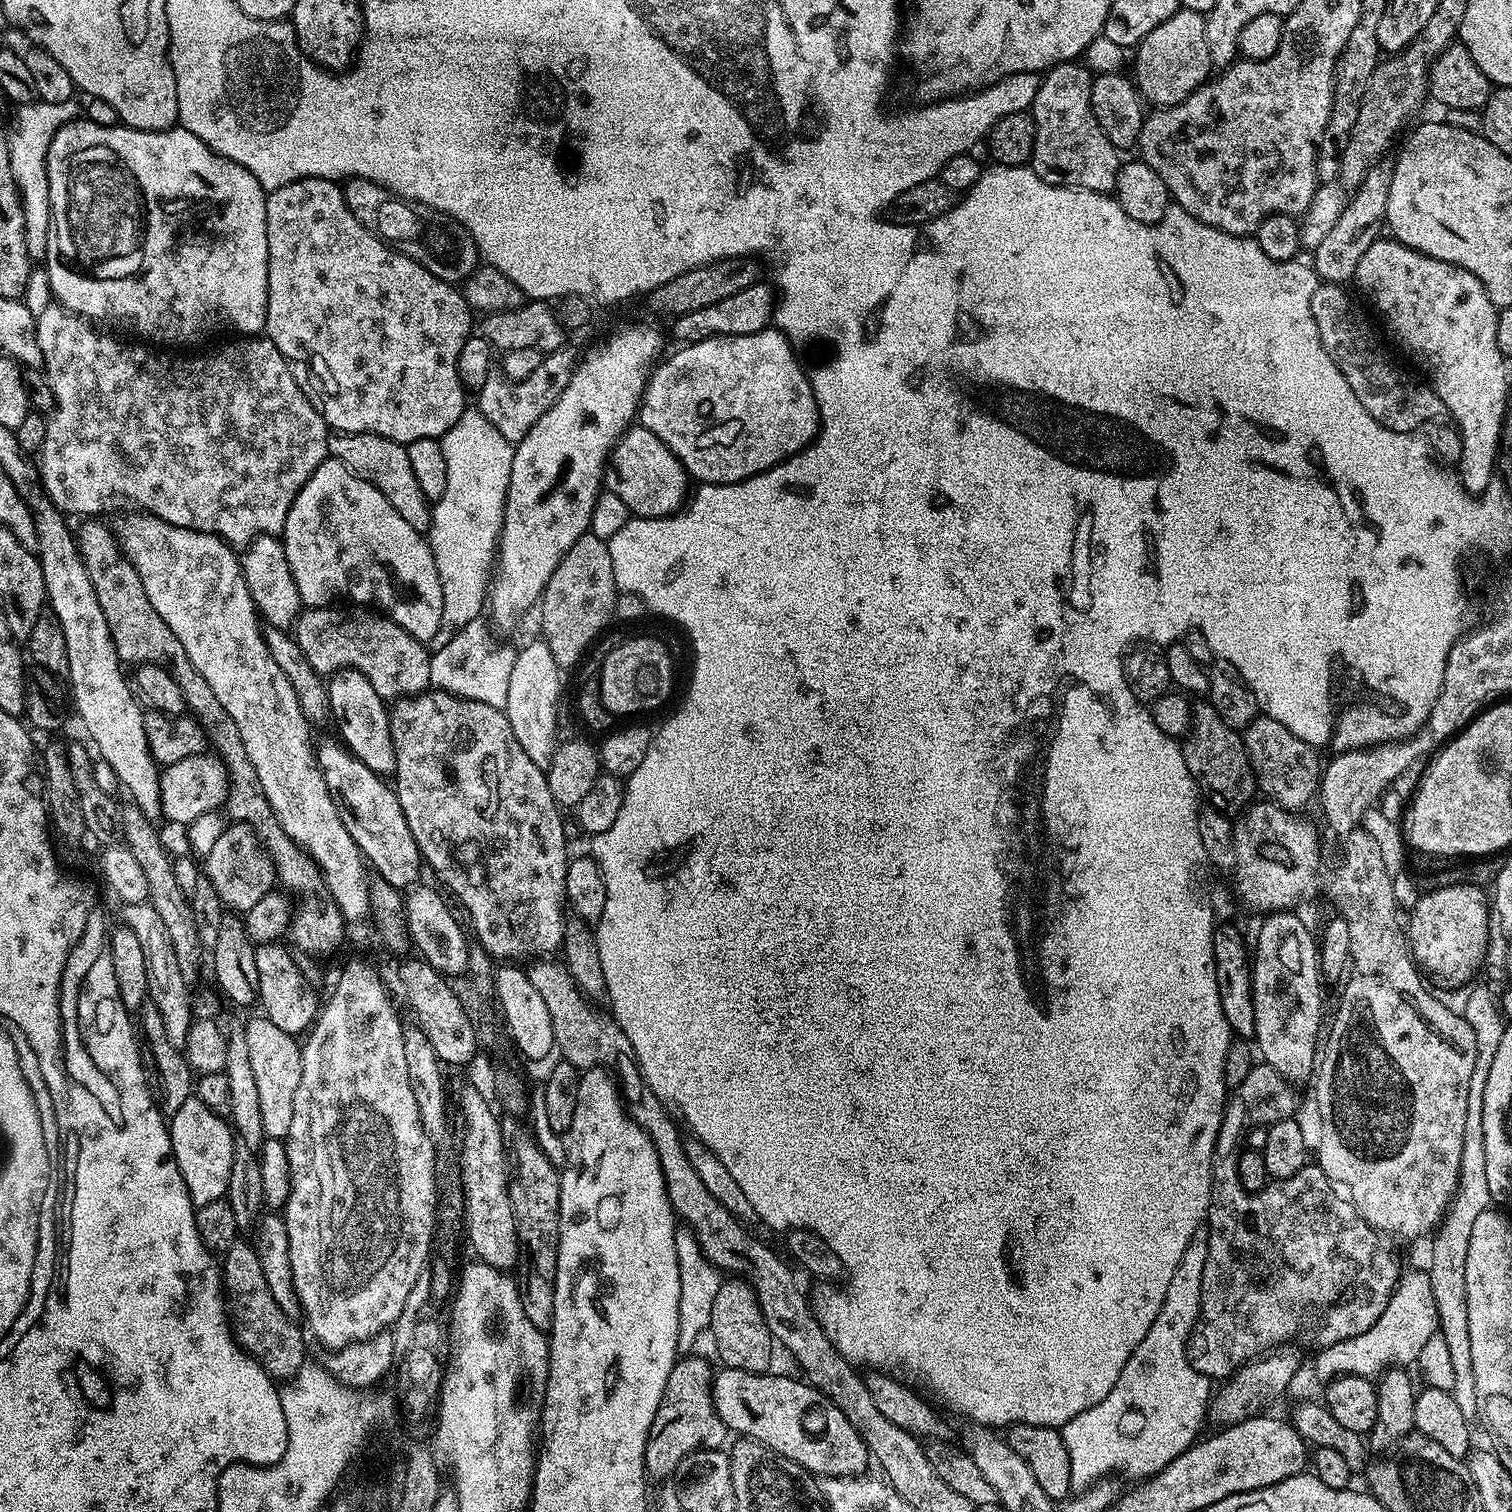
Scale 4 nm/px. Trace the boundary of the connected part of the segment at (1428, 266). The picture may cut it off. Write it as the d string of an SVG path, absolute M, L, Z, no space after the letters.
M1394 238L1387 239L1373 240L1370 250L1362 254L1354 284L1372 299L1393 338L1412 355L1411 363L1438 394L1443 411L1452 415L1451 423L1458 429L1462 442L1458 461L1460 482L1465 492L1479 494L1494 482L1492 467L1498 464L1496 450L1500 446L1500 431L1504 428L1504 411L1508 408L1508 364L1499 352L1495 330L1498 309L1490 302L1482 282L1465 268L1430 258L1410 246L1399 244Z

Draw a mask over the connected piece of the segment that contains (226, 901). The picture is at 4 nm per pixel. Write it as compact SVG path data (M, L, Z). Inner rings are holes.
M234 822L225 827L222 838L218 838L210 854L203 857L202 870L213 884L223 907L236 914L249 912L267 892L273 891L277 883L276 867L249 824Z

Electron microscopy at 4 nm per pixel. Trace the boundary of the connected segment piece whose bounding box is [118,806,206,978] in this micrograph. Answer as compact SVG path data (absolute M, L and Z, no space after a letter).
M121 807L118 812L118 832L122 835L122 843L134 854L134 859L142 866L143 873L146 874L146 882L150 882L150 894L148 900L162 914L162 923L170 934L170 942L174 942L174 954L178 958L178 967L182 969L185 978L193 978L200 972L200 959L205 959L206 949L198 936L198 926L195 925L194 914L190 898L182 894L178 887L178 882L174 879L172 869L173 857L168 856L164 849L164 844L160 841L160 836L156 833L153 821L148 820L146 814L138 807Z

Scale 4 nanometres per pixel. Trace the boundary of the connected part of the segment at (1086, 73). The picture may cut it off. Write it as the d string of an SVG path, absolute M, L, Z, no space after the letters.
M1087 63L1055 64L1043 73L1030 115L1036 133L1030 167L1048 184L1112 194L1122 163L1121 149L1106 138L1092 113L1090 90L1094 73Z

